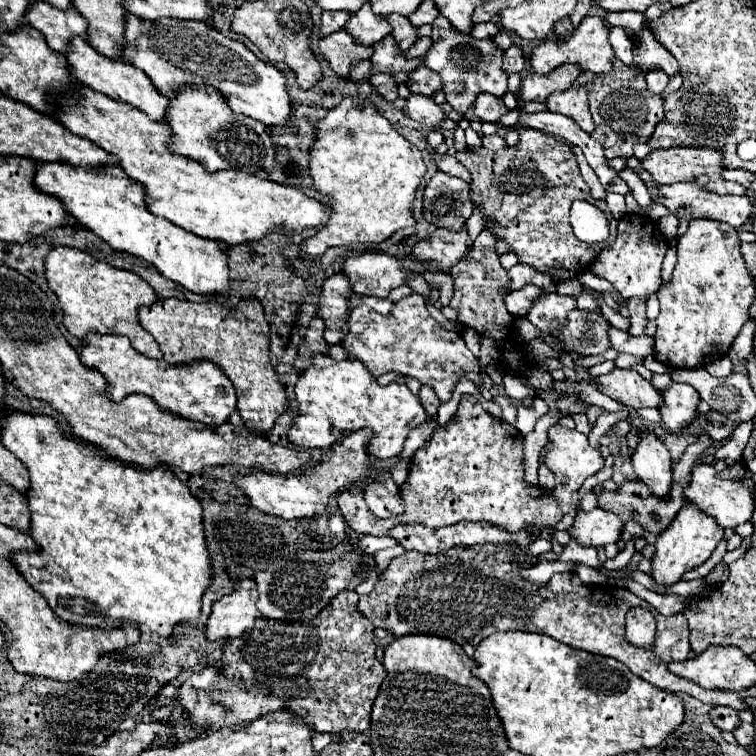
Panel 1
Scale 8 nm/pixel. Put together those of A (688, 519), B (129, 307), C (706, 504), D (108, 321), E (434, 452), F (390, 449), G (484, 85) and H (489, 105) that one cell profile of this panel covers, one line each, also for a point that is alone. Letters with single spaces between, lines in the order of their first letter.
A
B D
C
E
F
G
H

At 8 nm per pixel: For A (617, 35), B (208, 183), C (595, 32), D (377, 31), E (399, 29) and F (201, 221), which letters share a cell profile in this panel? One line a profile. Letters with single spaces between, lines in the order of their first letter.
A
B F
C
D
E

